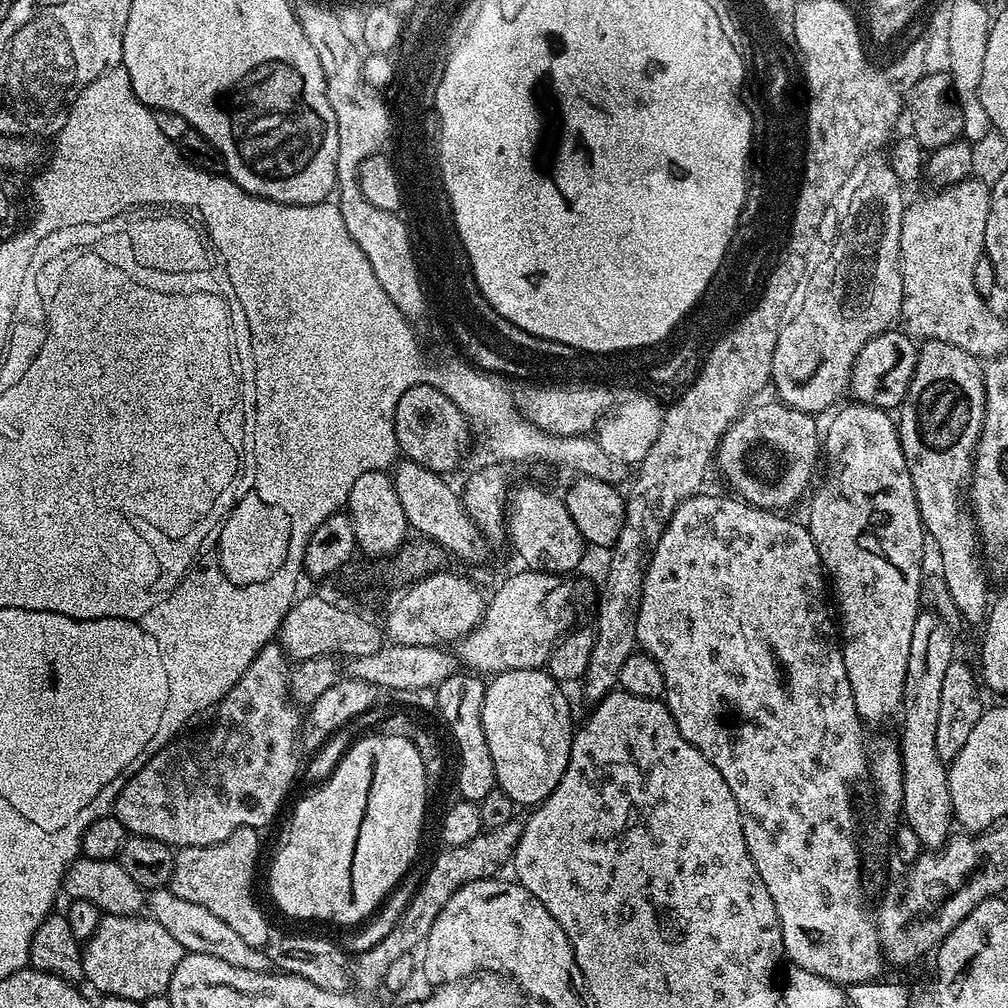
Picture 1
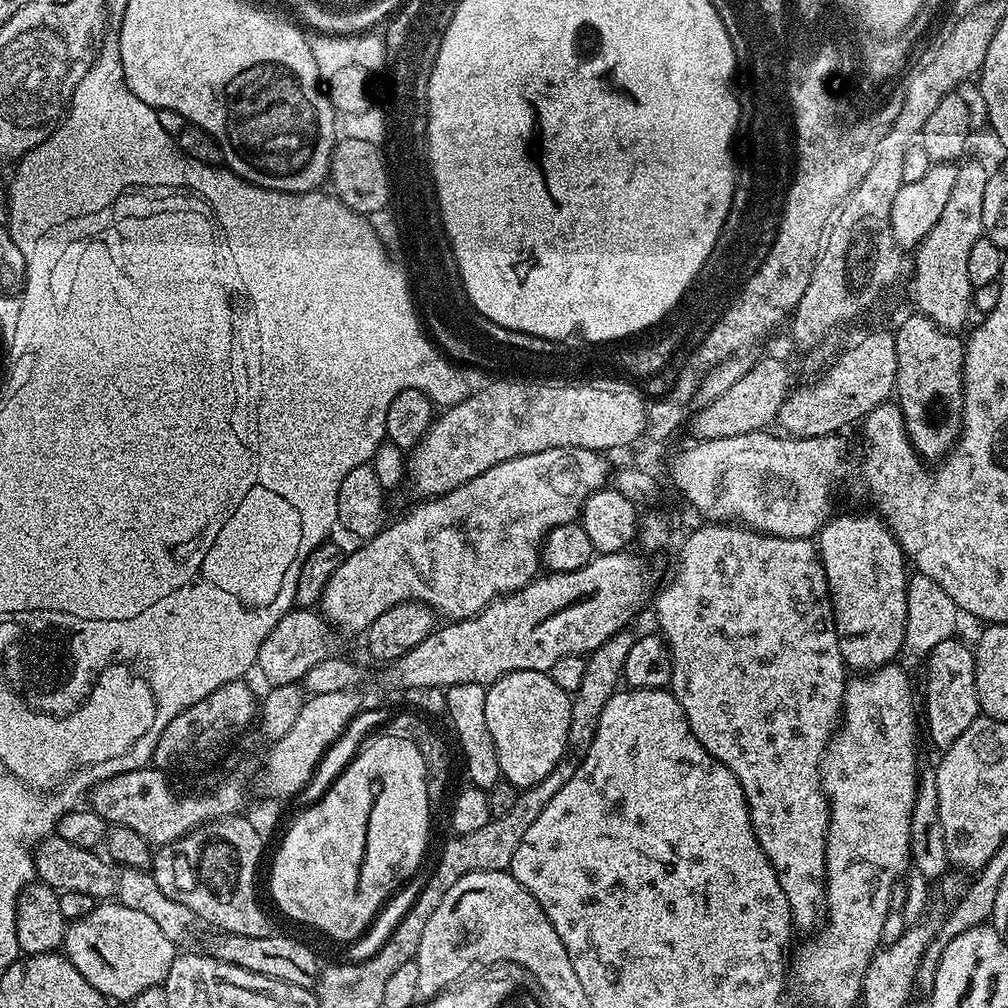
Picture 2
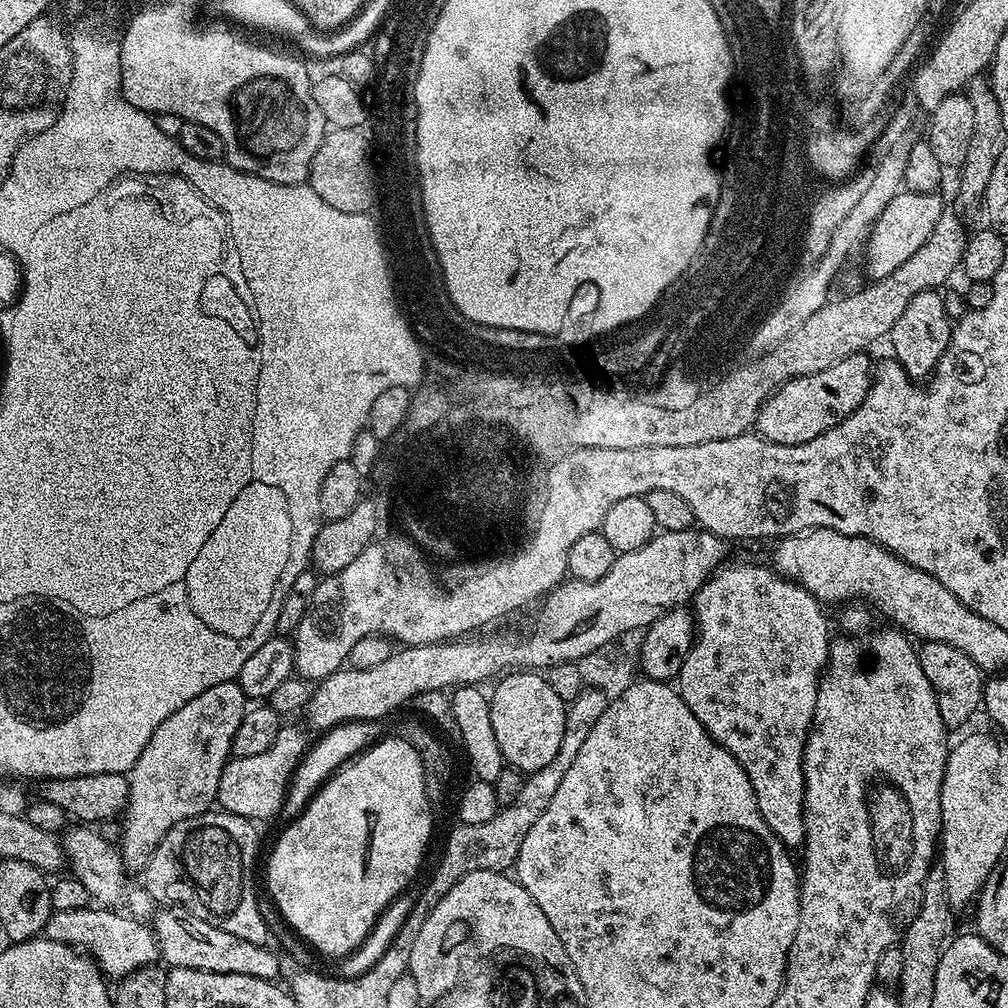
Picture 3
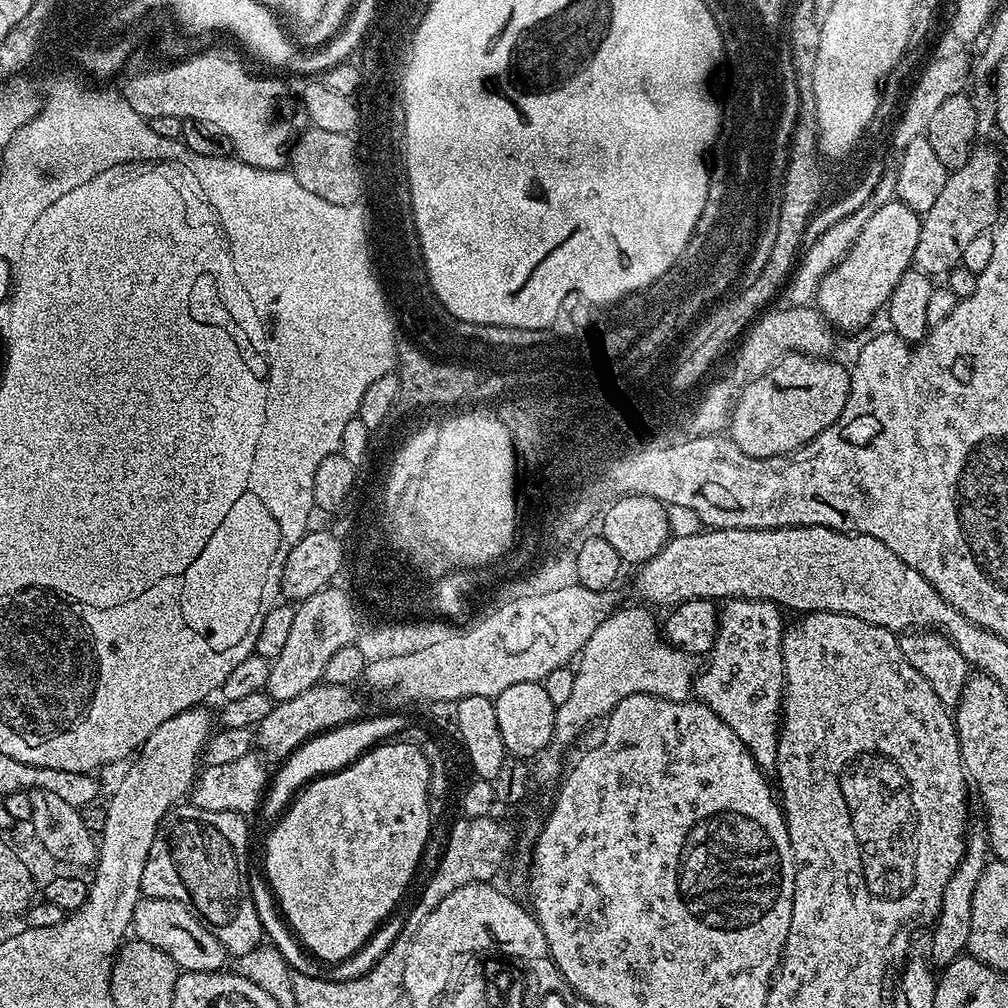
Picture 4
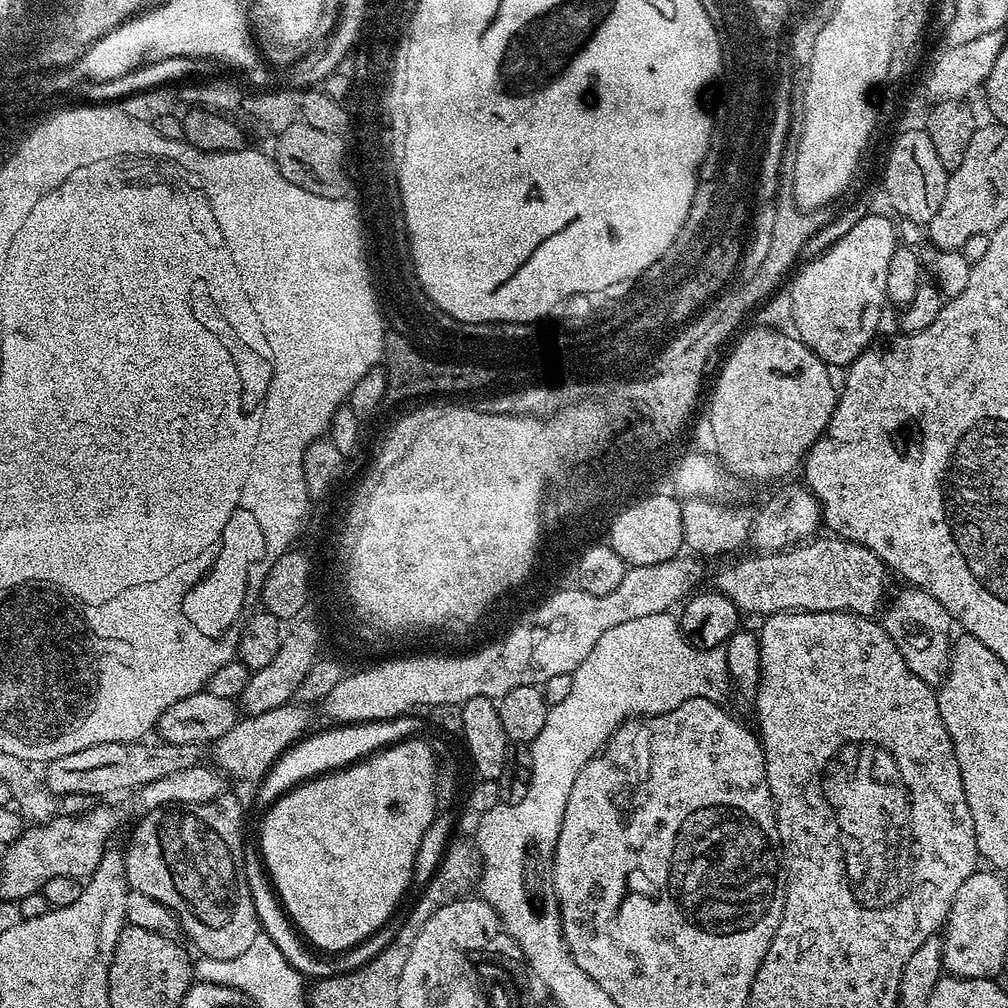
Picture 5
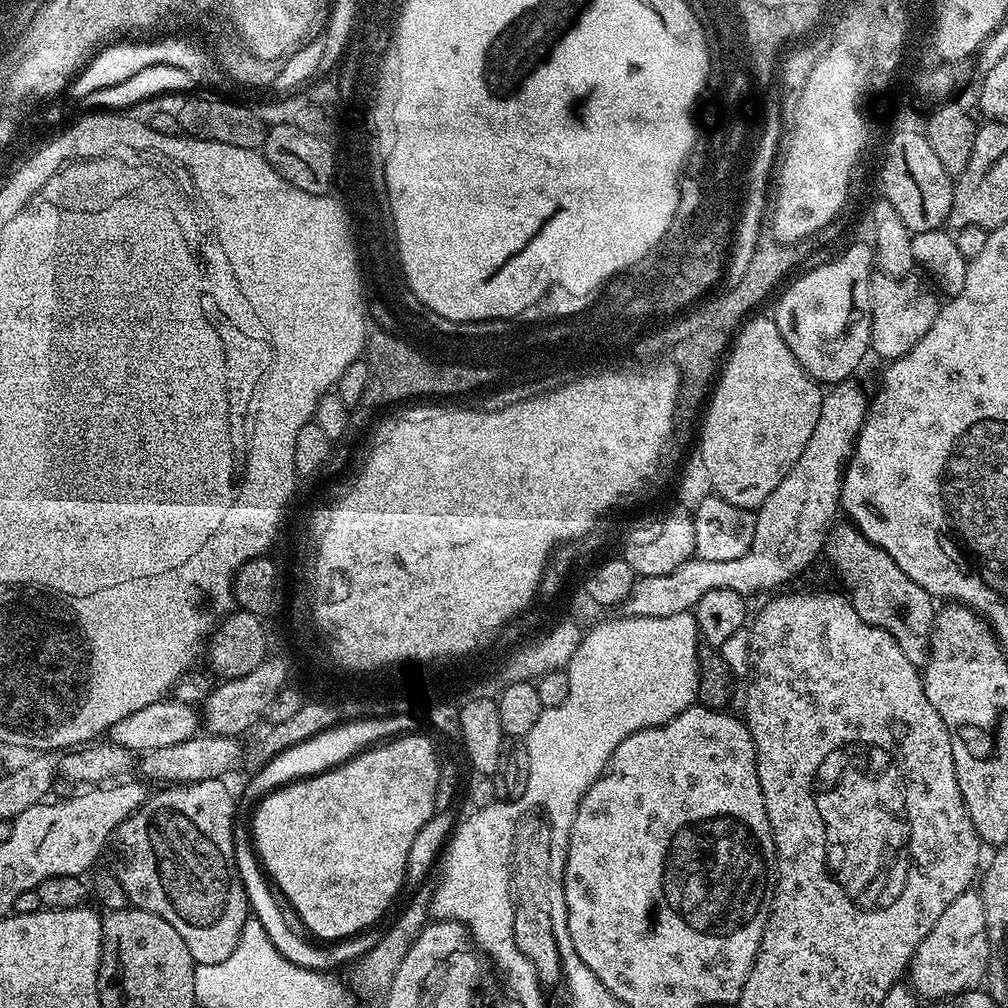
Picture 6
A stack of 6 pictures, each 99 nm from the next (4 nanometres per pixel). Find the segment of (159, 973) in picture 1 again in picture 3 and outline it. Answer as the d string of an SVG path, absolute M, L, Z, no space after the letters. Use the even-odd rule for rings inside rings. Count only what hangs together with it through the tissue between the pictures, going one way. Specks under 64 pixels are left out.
M89 906L82 910L55 910L46 922L43 935L54 942L71 944L91 956L105 977L123 978L134 970L157 963L159 942L153 929L143 919L107 906Z

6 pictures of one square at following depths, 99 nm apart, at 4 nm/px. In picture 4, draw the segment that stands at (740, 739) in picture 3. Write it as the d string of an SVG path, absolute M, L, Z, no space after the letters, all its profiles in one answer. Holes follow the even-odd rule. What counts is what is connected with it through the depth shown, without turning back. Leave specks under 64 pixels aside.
M729 599L720 608L718 638L707 653L708 665L705 668L703 665L694 677L695 699L714 710L742 738L742 746L750 750L754 762L765 774L776 767L782 723L782 638L786 627L783 615L780 605L769 600Z

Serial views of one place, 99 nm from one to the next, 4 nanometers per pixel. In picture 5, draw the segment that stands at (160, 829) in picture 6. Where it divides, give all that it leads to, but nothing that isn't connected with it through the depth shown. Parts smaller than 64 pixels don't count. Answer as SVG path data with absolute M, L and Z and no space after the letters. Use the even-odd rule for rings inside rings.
M225 794L209 804L169 806L148 812L135 821L132 841L123 851L124 865L131 891L141 892L162 906L168 907L179 927L192 939L200 956L210 958L238 958L250 947L250 942L262 931L254 910L254 898L244 873L244 808L240 800Z

